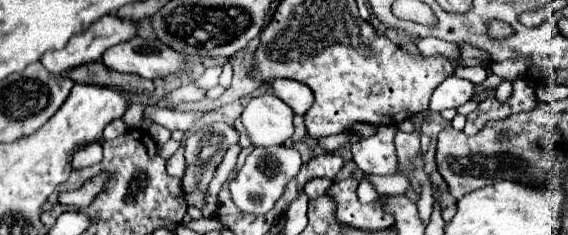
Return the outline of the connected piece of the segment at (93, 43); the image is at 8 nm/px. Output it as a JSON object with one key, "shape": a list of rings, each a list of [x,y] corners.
{"shape":[[[103,16],[91,24],[83,34],[73,36],[63,50],[45,52],[41,64],[53,74],[65,74],[67,70],[101,60],[101,56],[115,44],[131,40],[137,36],[137,22],[121,20],[119,16]]]}

